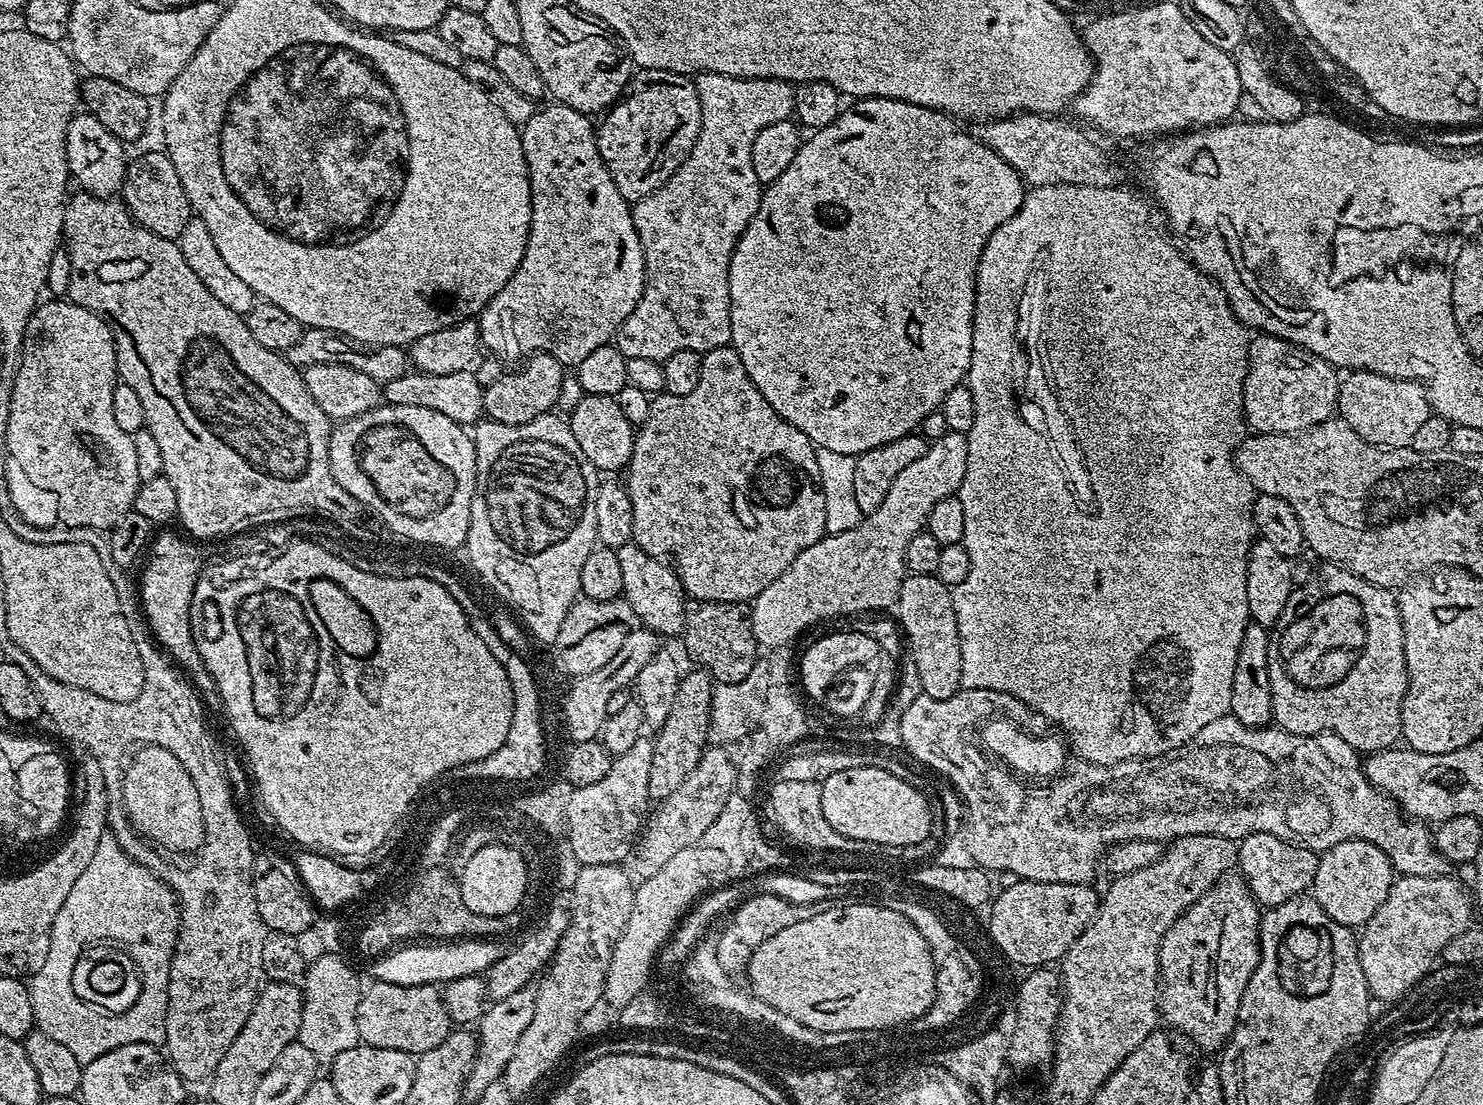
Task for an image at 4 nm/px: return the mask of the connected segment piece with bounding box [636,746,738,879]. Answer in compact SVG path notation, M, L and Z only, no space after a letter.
M707 747L703 751L695 768L680 784L680 788L661 801L657 807L660 809L653 811L641 837L636 856L638 870L643 879L654 876L679 851L699 845L706 830L724 809L728 798L735 793L737 765L720 749L723 747L712 747L716 748Z

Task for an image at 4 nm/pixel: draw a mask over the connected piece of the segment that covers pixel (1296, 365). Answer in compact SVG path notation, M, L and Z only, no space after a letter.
M1271 334L1249 339L1244 378L1244 423L1256 434L1286 434L1313 428L1334 412L1334 388L1328 385L1325 365L1300 354L1292 356L1288 341Z

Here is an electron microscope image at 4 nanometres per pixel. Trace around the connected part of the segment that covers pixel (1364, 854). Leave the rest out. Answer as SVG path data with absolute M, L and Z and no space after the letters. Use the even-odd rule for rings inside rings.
M1344 840L1320 856L1320 865L1311 886L1314 899L1334 922L1363 926L1374 910L1382 906L1394 879L1394 869L1386 854L1365 840Z

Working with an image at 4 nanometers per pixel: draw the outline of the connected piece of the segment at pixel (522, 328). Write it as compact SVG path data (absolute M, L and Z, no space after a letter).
M548 102L537 107L534 115L522 126L520 141L526 158L530 186L532 187L532 225L528 231L528 245L522 254L522 262L516 267L512 277L504 283L502 290L498 290L498 294L494 294L494 298L482 309L478 316L483 347L487 351L489 348L500 360L521 359L520 361L523 361L533 354L543 354L552 356L558 363L565 366L580 364L582 358L586 358L586 354L598 350L598 346L609 343L615 337L616 331L622 326L622 322L626 322L626 318L632 313L634 306L638 306L640 301L640 295L644 289L644 251L632 221L632 210L629 201L624 200L622 194L618 194L618 190L598 154L596 130L593 121L588 120L591 119L585 113L574 110L570 106Z

